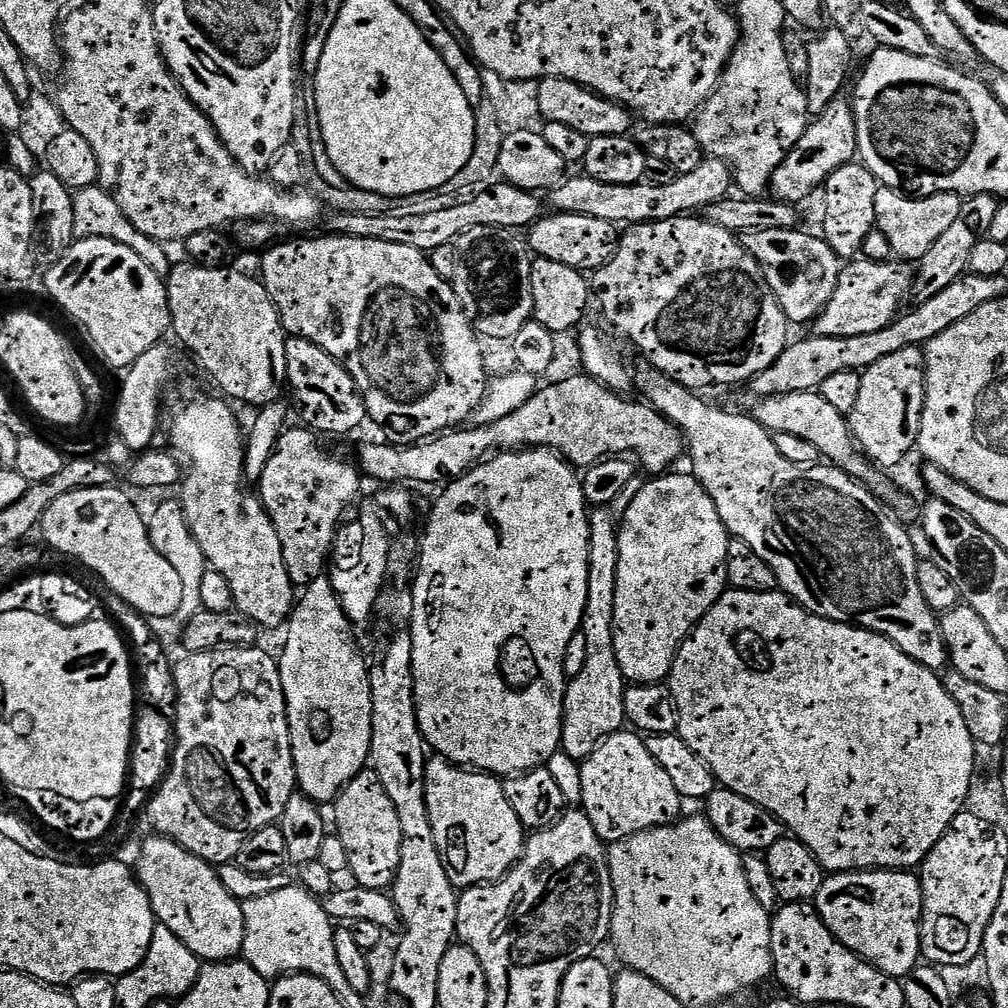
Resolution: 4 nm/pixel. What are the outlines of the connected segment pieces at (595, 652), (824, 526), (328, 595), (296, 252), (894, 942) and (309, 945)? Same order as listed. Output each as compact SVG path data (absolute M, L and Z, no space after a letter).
M596 510L590 516L588 534L588 593L582 625L584 665L576 677L567 681L564 689L564 721L560 746L563 755L583 762L598 745L625 727L624 694L626 681L614 654L614 590L618 574L617 525L607 511Z
M651 366L635 369L634 388L640 391L645 401L651 404L660 415L664 416L673 426L680 429L685 441L687 455L692 455L692 468L700 485L707 490L710 498L714 498L714 506L722 518L722 522L728 527L729 533L735 539L746 542L762 562L770 566L776 575L776 583L779 591L795 600L797 604L804 607L808 612L813 612L816 616L821 616L827 620L833 620L839 624L854 624L857 628L865 628L871 632L876 632L880 636L885 636L890 642L897 644L901 650L907 654L911 660L917 660L922 666L933 670L940 670L949 663L948 648L944 644L944 635L940 630L940 621L937 613L927 604L920 589L920 577L918 575L918 553L913 537L908 537L908 532L876 501L877 493L869 490L865 485L855 481L851 476L846 475L842 469L835 466L825 466L823 463L805 466L786 462L782 454L778 454L778 446L774 446L772 441L773 433L760 425L751 415L739 416L736 412L723 412L720 408L715 408L712 404L707 404L703 400L703 395L697 394L693 389L683 388L676 380L668 379L664 372L658 371Z
M327 575L316 577L313 582L307 585L301 591L301 598L293 605L293 610L286 622L286 640L282 654L279 653L277 664L279 666L279 676L282 680L283 696L286 698L287 704L287 720L290 726L291 734L291 750L292 761L295 764L295 774L297 787L299 791L317 804L333 803L339 796L341 789L349 784L351 780L362 772L369 763L371 736L372 732L372 696L369 665L364 662L363 656L356 650L356 642L351 635L354 631L354 626L351 620L346 616L336 593L336 589L332 585L331 579Z
M320 236L317 240L292 240L289 244L284 244L286 242L277 243L275 246L269 247L267 251L263 253L264 261L260 264L259 275L262 277L262 283L264 289L270 294L270 298L274 302L274 306L278 310L280 315L280 321L284 323L285 333L289 337L301 336L306 338L309 344L318 346L322 350L326 350L326 354L330 354L330 358L334 358L340 363L340 365L348 371L350 378L354 378L354 382L358 386L360 391L360 396L364 399L364 411L366 413L367 419L369 421L373 420L376 424L381 424L384 428L389 428L396 436L401 436L404 439L403 443L405 445L411 446L417 442L427 441L429 438L439 437L441 434L455 429L457 426L463 425L464 419L471 417L475 413L476 409L479 407L484 398L485 387L486 387L486 377L484 378L484 352L480 349L481 341L478 339L478 333L471 320L468 319L467 313L464 312L463 306L460 304L458 298L455 296L455 290L452 288L449 281L443 280L438 273L434 270L431 259L425 253L414 250L410 246L398 246L394 242L386 242L382 238L376 238L376 240L371 240L368 236Z
M873 870L870 872L837 872L825 875L815 901L816 913L822 922L854 954L873 964L887 976L904 978L922 960L920 950L920 919L922 918L922 890L920 878L912 870Z
M289 886L274 890L262 897L243 901L243 906L242 956L250 966L254 966L254 970L258 970L258 974L269 978L293 974L316 976L341 998L352 992L346 974L342 974L342 966L338 966L334 921L326 914L323 903L307 888Z

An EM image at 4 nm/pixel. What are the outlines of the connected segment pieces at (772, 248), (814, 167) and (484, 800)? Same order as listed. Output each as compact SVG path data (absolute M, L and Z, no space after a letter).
M796 228L790 230L758 230L743 233L742 243L748 253L758 262L778 306L793 325L811 325L830 302L842 261L819 235L807 236Z
M847 95L836 96L821 116L809 123L808 129L798 138L798 142L790 150L788 157L774 170L770 192L776 200L783 204L800 206L800 203L812 191L825 185L827 180L839 167L853 163L857 159L856 151L856 116Z
M443 758L429 759L425 766L425 806L438 854L457 890L500 880L524 855L526 829L507 801L503 783L487 772L469 770Z

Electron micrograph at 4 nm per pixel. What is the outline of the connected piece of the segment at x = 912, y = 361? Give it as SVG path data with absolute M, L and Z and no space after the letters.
M918 346L906 347L887 358L882 358L864 369L860 381L858 401L855 402L855 409L848 414L846 423L853 439L869 461L881 469L891 470L907 459L907 453L911 448L913 451L919 437L921 410L925 398L923 349Z

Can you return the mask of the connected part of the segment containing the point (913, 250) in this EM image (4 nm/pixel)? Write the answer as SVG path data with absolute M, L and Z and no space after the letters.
M881 187L874 198L874 214L878 232L892 247L893 257L904 262L918 262L938 242L941 234L962 214L961 197L954 192L935 192L932 196L906 196L892 188Z

